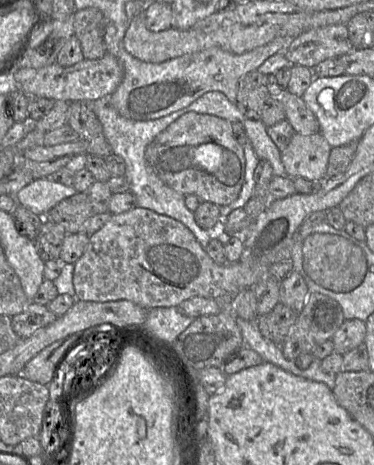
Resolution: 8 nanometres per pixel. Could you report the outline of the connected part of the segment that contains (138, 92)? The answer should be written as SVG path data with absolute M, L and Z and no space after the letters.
M106 21L106 26L105 26L105 31L104 31L104 37L103 37L103 41L105 44L105 48L106 48L106 52L108 54L113 55L118 62L121 64L121 66L123 67L123 71L124 71L124 75L123 75L123 79L121 81L121 83L119 84L119 86L117 87L117 89L108 97L108 102L109 104L124 118L130 119L130 120L135 120L135 121L147 121L147 120L155 120L158 118L162 118L164 116L167 116L173 112L176 112L178 110L181 110L183 108L188 107L190 104L192 104L194 101L196 101L198 98L200 98L201 96L203 96L205 93L207 92L211 92L211 91L219 91L222 92L231 103L236 104L236 100L237 100L237 91L238 91L238 84L240 79L247 73L251 72L251 71L255 71L258 69L258 67L269 57L271 57L272 55L278 53L278 52L283 52L283 50L287 47L287 45L290 44L290 42L293 40L293 38L295 37L279 37L274 39L273 41L269 42L266 45L257 47L251 51L245 52L243 54L234 54L228 51L225 51L219 47L211 47L208 49L204 49L198 52L194 52L194 53L190 53L190 54L185 54L170 60L167 60L165 62L162 63L148 63L148 62L144 62L141 61L139 59L134 58L132 55L130 55L124 48L123 45L123 40L118 38L118 32L117 29L115 27L115 25L112 22L107 22Z

